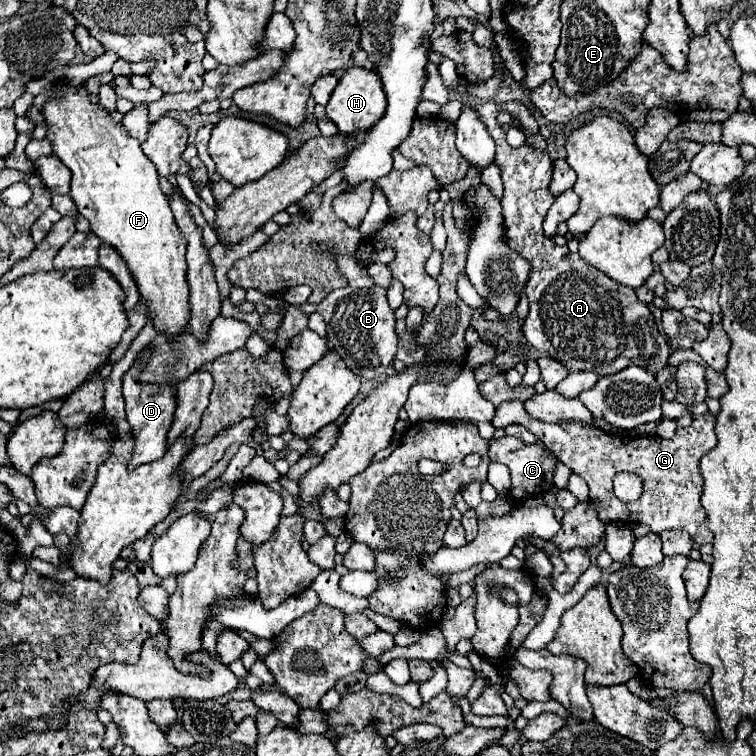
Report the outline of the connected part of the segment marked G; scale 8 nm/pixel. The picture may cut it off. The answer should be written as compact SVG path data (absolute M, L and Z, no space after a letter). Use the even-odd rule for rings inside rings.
M503 402L497 406L493 416L495 428L505 428L509 424L523 424L537 438L557 454L561 462L565 462L577 476L581 476L589 486L589 500L597 510L601 522L625 522L625 524L645 524L651 532L659 534L663 530L681 528L687 530L697 544L713 542L713 532L707 528L707 512L701 508L701 486L703 478L699 474L701 456L717 444L713 426L715 416L701 414L693 416L693 422L687 428L677 428L671 440L663 440L659 436L615 436L603 430L589 430L577 422L539 422L531 420L523 408L523 402ZM617 472L633 472L643 478L643 494L637 502L621 502L617 496L611 496L613 476Z

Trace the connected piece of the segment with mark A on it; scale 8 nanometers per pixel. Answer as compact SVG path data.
M519 100L503 104L483 102L475 104L475 110L497 142L497 164L505 186L501 206L507 244L531 264L531 274L525 286L529 298L529 314L523 322L525 340L539 352L565 364L569 372L597 372L599 376L611 376L631 364L653 374L665 370L671 356L669 342L659 334L651 310L637 298L635 290L611 280L605 272L581 260L579 254L571 254L567 246L557 246L543 234L541 222L547 208L554 202L549 191L553 172L551 158L547 152L537 150L527 142L519 148L511 148L505 138L507 132L497 122L499 112L509 112L521 124L519 130L523 134L539 134L539 124L533 112Z

